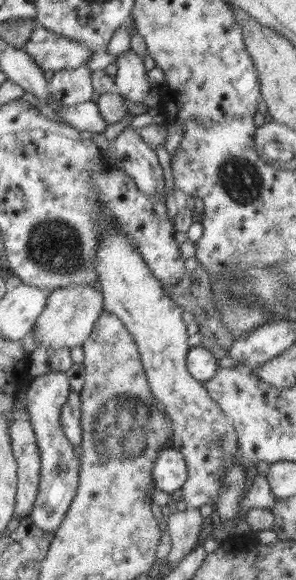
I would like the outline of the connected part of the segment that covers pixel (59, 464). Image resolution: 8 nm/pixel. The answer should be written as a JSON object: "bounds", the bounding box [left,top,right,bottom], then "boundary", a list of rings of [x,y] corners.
{"bounds":[26,372,79,531],"boundary":[[[50,372],[37,376],[28,382],[26,395],[27,411],[37,445],[39,446],[40,477],[37,499],[33,504],[29,518],[41,530],[56,531],[63,521],[78,489],[79,455],[73,453],[74,447],[63,435],[60,412],[72,392],[70,380],[65,372]]]}

